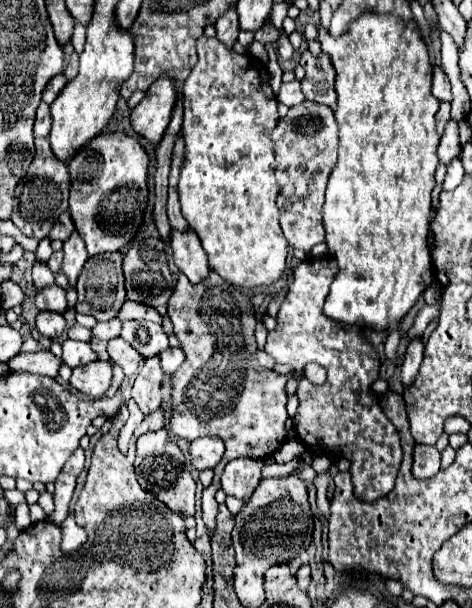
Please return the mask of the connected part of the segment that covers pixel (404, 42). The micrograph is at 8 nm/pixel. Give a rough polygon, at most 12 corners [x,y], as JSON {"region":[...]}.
{"region":[[416,22],[332,38],[324,314],[390,332],[434,280]]}

